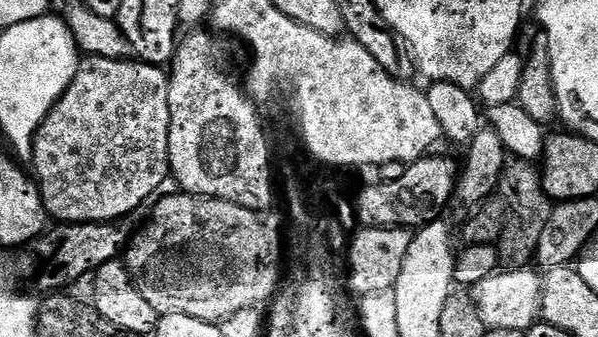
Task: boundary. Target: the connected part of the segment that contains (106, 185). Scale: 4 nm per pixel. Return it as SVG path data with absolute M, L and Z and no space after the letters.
M87 58L79 66L73 82L79 84L90 78L90 91L74 89L62 95L34 135L32 175L42 193L42 204L46 207L47 216L51 220L58 219L54 221L59 224L125 220L125 215L132 214L145 199L153 200L163 190L162 182L170 175L170 80L161 66L130 62L123 59Z

